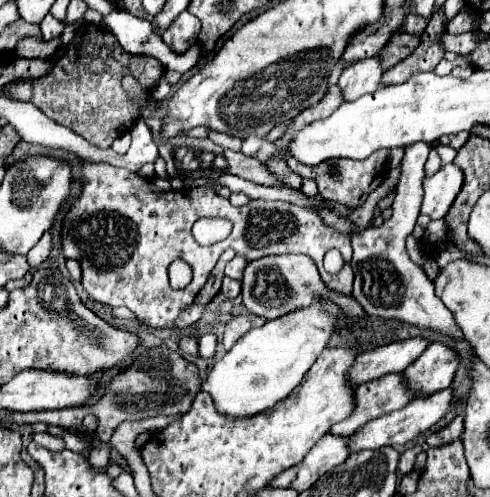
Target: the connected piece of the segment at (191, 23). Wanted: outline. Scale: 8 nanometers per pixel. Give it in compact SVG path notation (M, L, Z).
M184 10L172 24L170 28L162 34L162 40L178 54L186 52L200 34L200 20L196 20L196 16L192 16L188 10Z

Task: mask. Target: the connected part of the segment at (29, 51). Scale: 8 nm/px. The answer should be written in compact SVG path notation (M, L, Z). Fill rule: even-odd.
M61 36L57 37L55 42L38 41L34 38L21 40L16 46L14 52L15 58L46 58L54 53L61 42Z

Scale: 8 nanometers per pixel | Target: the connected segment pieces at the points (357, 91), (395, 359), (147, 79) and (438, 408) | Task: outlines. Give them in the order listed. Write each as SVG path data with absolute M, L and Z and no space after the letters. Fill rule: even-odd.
M370 56L370 60L358 60L356 64L350 64L340 80L338 86L344 94L344 100L356 100L362 94L370 94L380 86L380 76L382 76L382 68L380 68L380 58L378 56Z
M414 336L406 340L396 340L384 346L378 346L370 352L356 356L354 366L350 368L352 384L360 386L374 378L380 378L388 372L402 372L406 370L430 344L424 336Z
M84 24L78 36L66 46L66 54L54 64L50 74L34 80L32 104L58 124L84 136L98 148L110 148L116 136L130 130L138 120L138 110L122 90L122 76L132 72L144 90L152 92L156 80L164 72L162 64L152 56L134 56L126 52L116 36L102 26Z
M452 386L448 390L444 388L440 392L434 392L432 396L416 398L408 406L404 406L400 410L394 410L392 414L384 414L382 418L372 420L370 424L364 424L364 428L360 428L358 432L354 432L350 436L350 450L352 452L358 452L362 448L366 448L366 450L378 450L382 446L402 446L402 444L408 444L410 440L414 440L416 436L420 436L428 428L432 428L438 420L442 420L446 416L446 412L450 410L452 400L454 400Z

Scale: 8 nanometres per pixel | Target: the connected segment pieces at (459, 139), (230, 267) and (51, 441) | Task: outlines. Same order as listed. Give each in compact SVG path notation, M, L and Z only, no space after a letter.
M460 132L460 134L456 134L456 136L444 136L444 138L440 138L440 144L446 144L446 146L450 146L450 148L454 148L454 150L460 150L462 144L464 144L468 138L470 138L470 132Z
M236 256L236 258L232 258L228 264L226 264L226 270L224 270L224 274L228 276L228 278L234 278L234 280L242 280L242 272L244 272L244 266L248 264L248 260L246 258L242 258L242 256Z
M46 432L34 434L34 436L32 436L32 440L34 440L36 444L40 444L42 448L46 448L46 450L64 450L64 442L62 442L62 438L48 436Z

